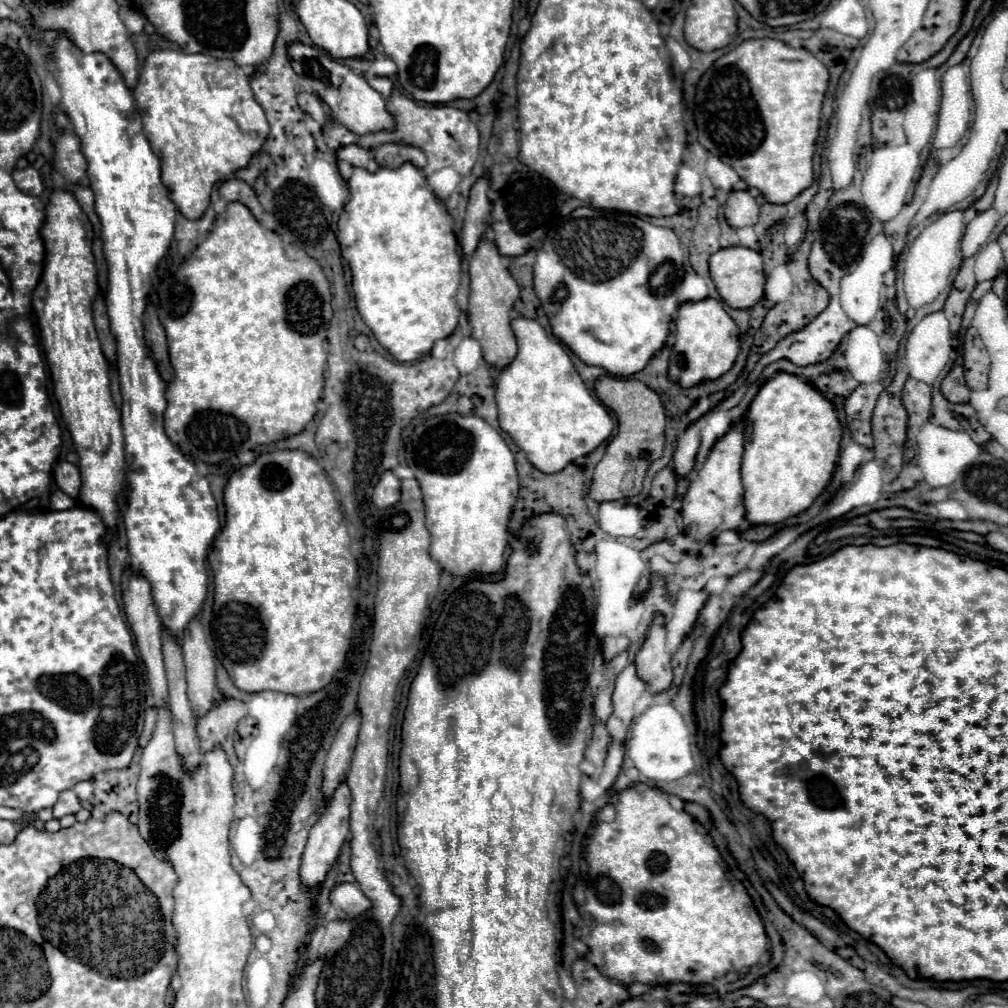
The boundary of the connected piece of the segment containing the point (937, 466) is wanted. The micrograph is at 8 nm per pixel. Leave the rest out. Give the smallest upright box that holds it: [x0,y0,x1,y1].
[916,425,982,489]

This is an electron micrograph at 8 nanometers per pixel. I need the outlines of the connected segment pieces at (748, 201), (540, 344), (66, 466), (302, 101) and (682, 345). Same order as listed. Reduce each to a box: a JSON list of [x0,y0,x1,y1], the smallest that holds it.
[[726,191,758,229],[496,317,614,473],[54,463,80,497],[298,91,326,127],[668,299,740,389]]

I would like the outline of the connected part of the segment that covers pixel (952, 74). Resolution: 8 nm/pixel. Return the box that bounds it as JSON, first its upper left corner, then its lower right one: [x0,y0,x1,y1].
[934,65,972,149]

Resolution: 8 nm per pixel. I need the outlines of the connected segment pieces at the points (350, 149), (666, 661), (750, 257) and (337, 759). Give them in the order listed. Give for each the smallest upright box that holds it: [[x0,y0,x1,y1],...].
[[336,145,378,173],[634,615,672,695],[710,247,764,309],[324,709,360,799]]

